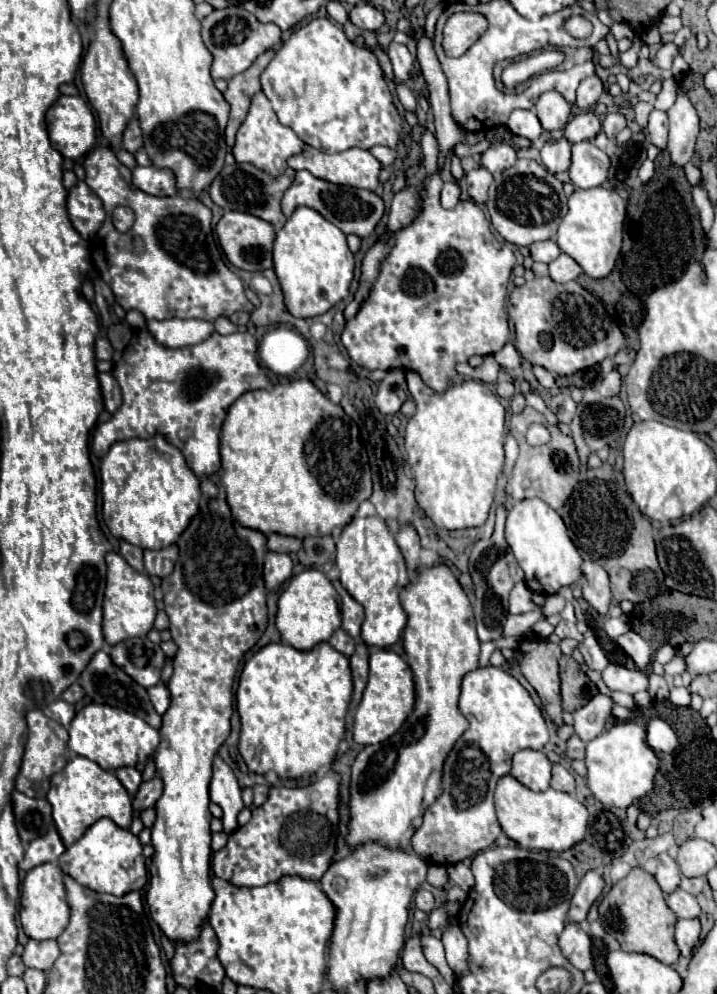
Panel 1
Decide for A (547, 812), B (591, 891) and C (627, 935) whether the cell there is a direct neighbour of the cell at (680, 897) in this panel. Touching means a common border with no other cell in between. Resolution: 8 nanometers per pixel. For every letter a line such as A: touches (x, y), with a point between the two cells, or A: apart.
A: apart
B: apart
C: touches (668, 904)

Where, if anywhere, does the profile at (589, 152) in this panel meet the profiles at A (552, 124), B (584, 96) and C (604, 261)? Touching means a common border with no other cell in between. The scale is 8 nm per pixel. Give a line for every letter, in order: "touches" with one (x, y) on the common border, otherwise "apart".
A: apart
B: apart
C: touches (587, 187)

